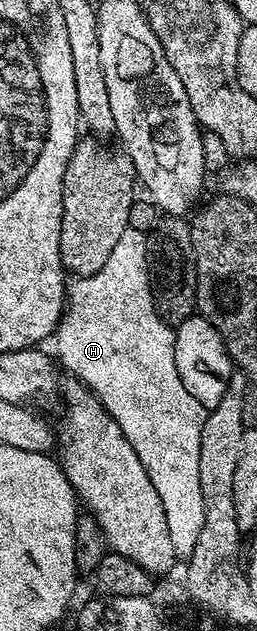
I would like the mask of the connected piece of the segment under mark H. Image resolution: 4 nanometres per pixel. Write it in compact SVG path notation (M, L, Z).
M127 227L117 241L113 254L92 276L81 276L70 285L63 319L53 333L58 363L69 368L95 396L123 431L123 437L137 452L149 482L157 490L165 518L171 526L171 541L179 550L190 550L197 542L201 522L205 522L205 506L201 498L201 430L207 412L185 390L175 365L175 328L166 324L155 308L151 293L151 275L147 272L148 233Z

